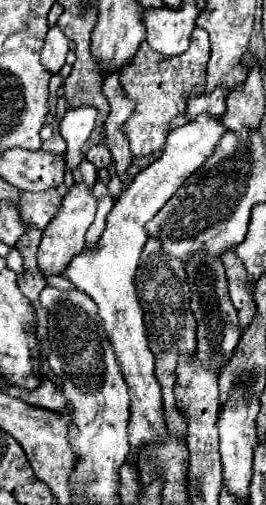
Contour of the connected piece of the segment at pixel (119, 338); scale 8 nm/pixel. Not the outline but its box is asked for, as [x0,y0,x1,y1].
[63,114,227,466]

